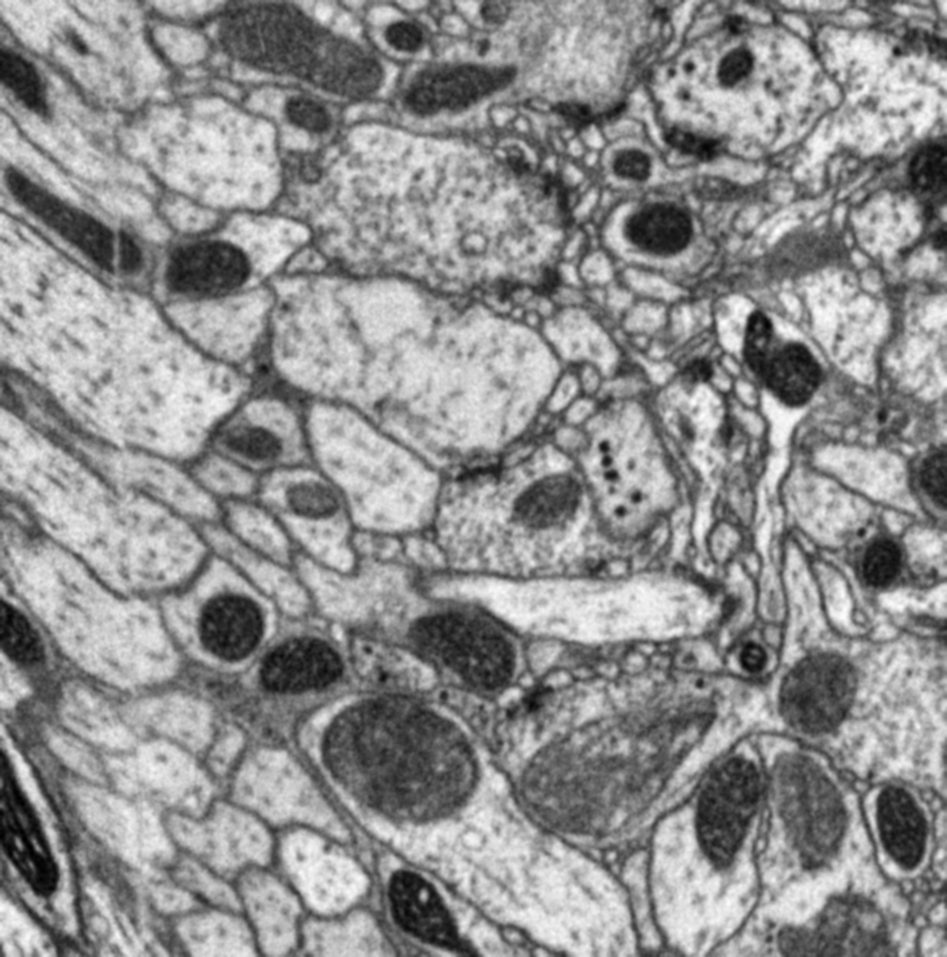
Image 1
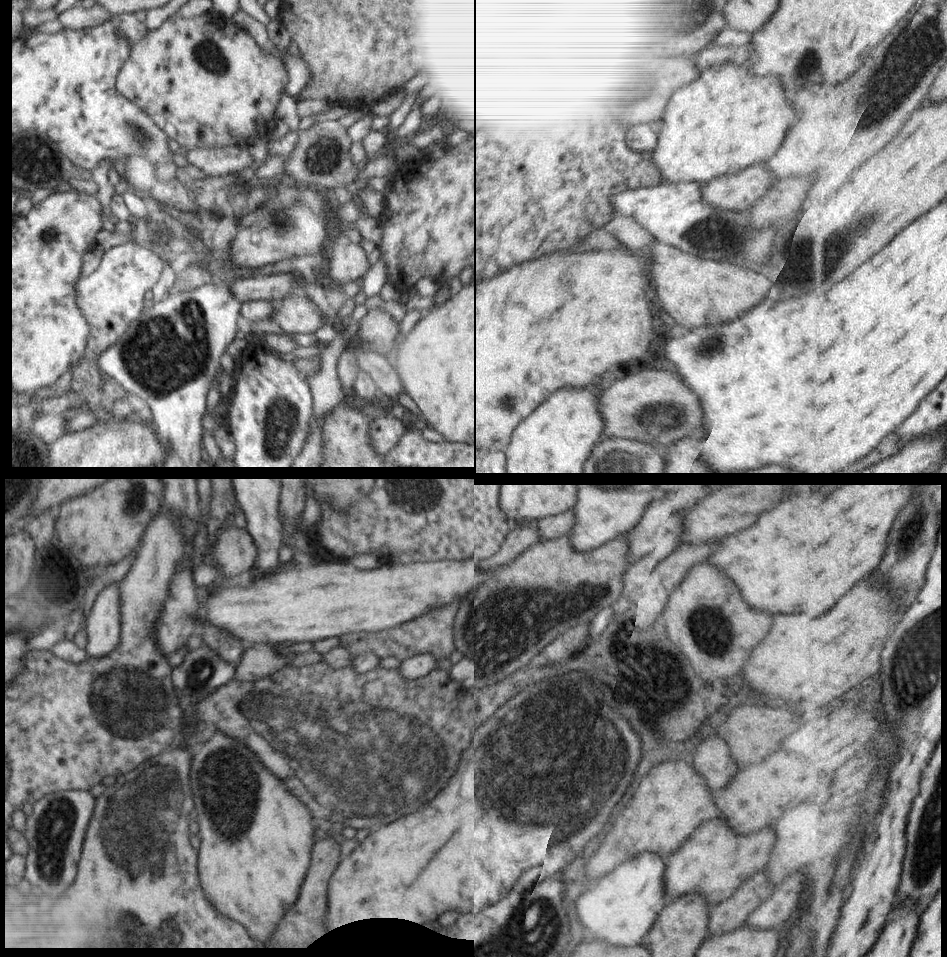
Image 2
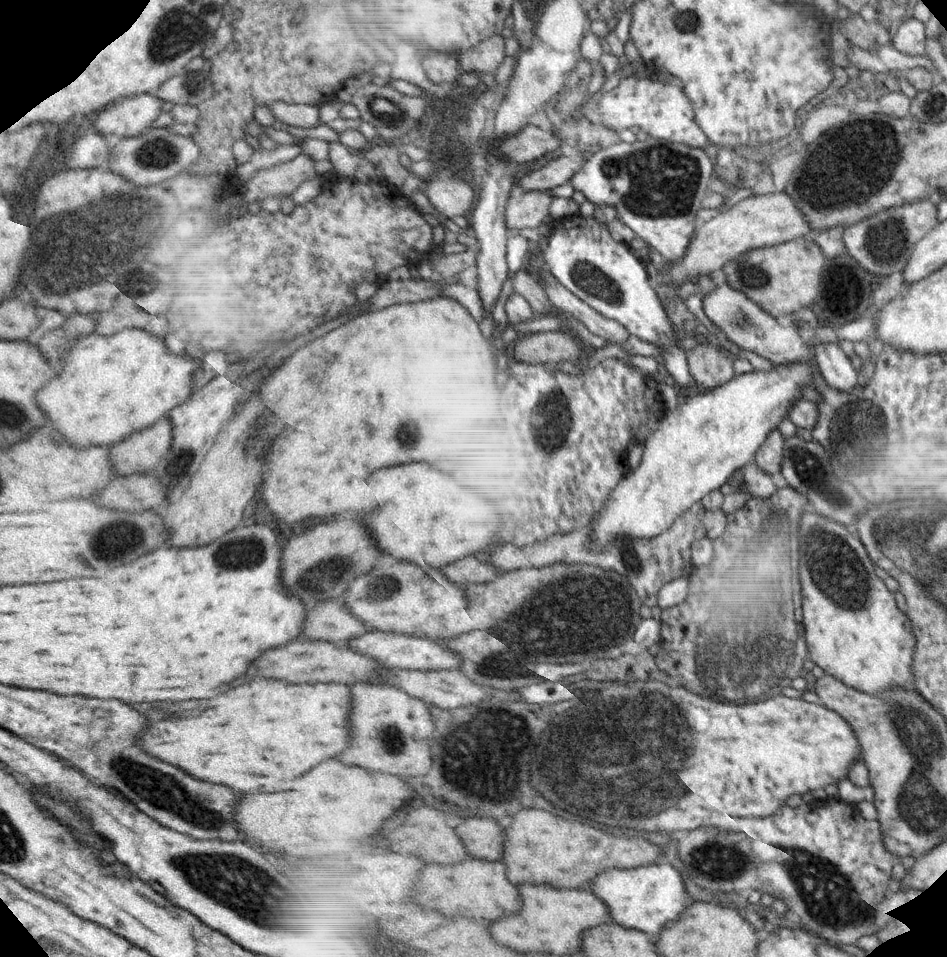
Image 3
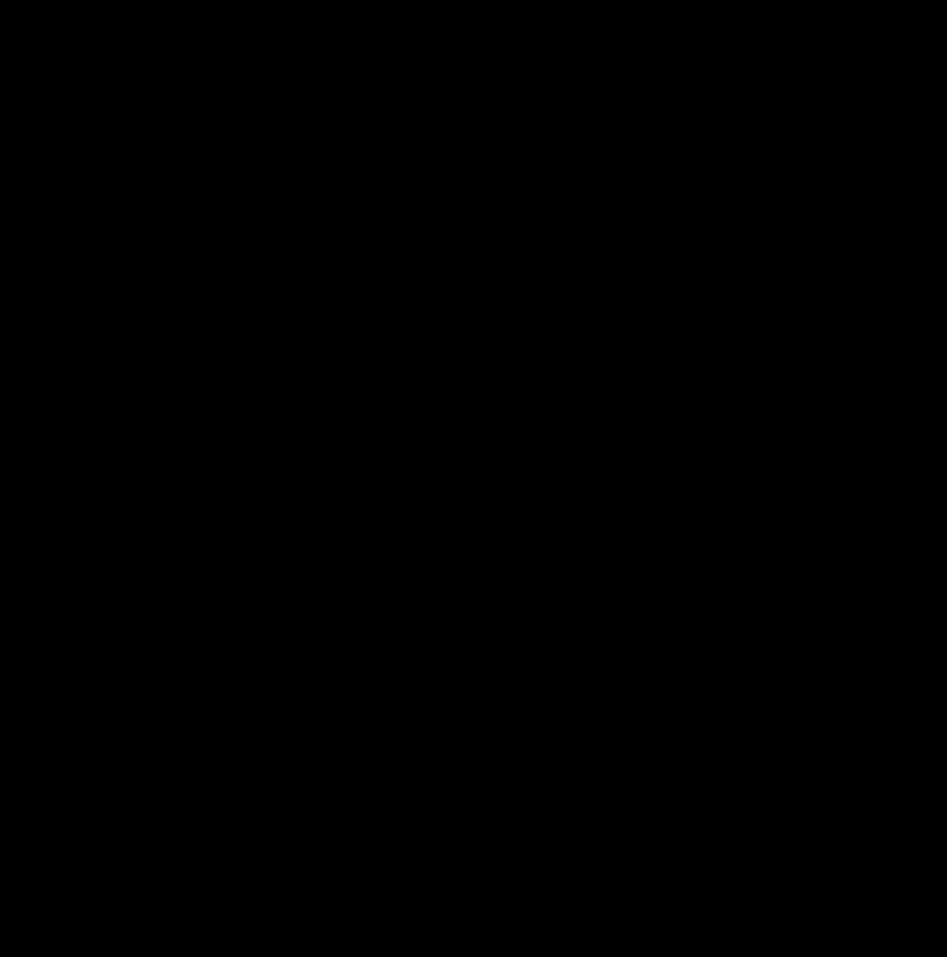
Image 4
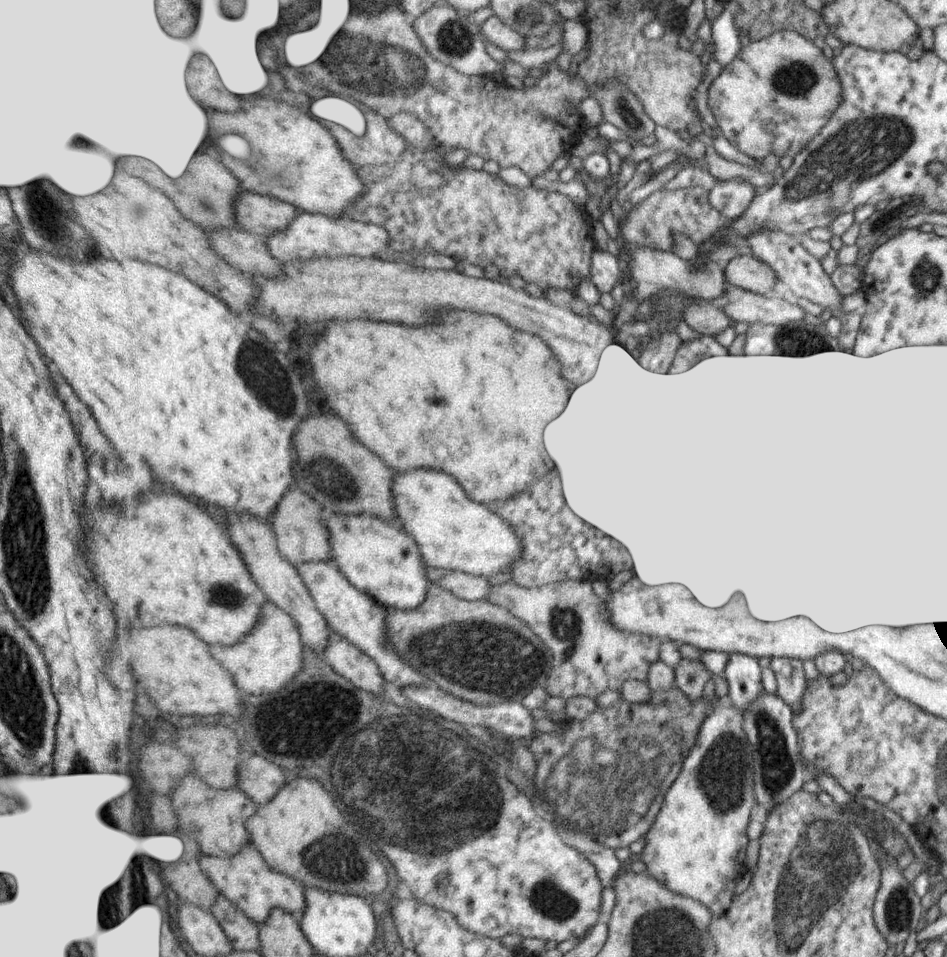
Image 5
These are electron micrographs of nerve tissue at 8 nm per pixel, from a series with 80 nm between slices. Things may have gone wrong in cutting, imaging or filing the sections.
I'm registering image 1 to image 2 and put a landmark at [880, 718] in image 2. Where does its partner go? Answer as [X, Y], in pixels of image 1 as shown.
[67, 713]

